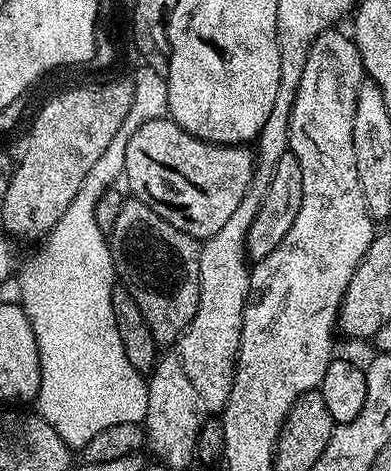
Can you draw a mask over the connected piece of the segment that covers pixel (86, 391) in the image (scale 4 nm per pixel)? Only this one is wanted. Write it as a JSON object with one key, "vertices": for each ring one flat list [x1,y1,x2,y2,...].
{"vertices":[[144,64,138,67,131,75,133,103,127,118,119,124,119,132,115,132,103,156,95,160,91,172,83,176,75,200,67,204,67,212,63,212,44,239,45,247,21,274,19,305,35,332,41,365,35,410,71,448,83,448,103,428,144,423,147,412,149,384,146,375,127,360,123,340,119,340,117,317,111,308,115,289,113,257,108,237,95,221,99,196,114,189,113,181,125,173,127,140,149,120,169,113,166,75]]}

